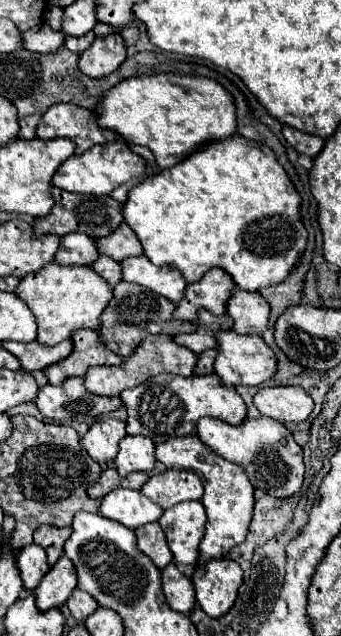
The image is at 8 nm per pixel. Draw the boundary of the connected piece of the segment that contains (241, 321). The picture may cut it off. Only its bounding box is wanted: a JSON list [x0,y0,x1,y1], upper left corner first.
[227,288,271,334]

